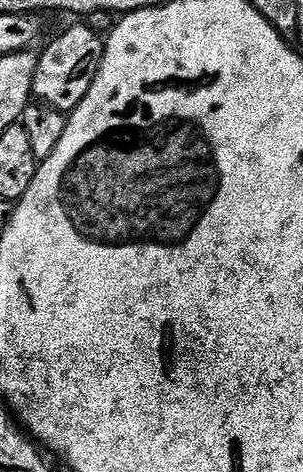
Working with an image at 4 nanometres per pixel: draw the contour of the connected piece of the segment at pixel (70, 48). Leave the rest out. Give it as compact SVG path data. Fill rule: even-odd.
M72 26L69 30L64 30L48 47L38 54L38 68L32 77L32 93L45 106L52 106L55 110L63 110L71 112L75 110L78 104L82 104L82 100L86 96L86 92L90 92L90 84L94 84L94 76L98 76L98 68L102 64L102 56L104 55L105 39L99 38L94 31L88 26Z

